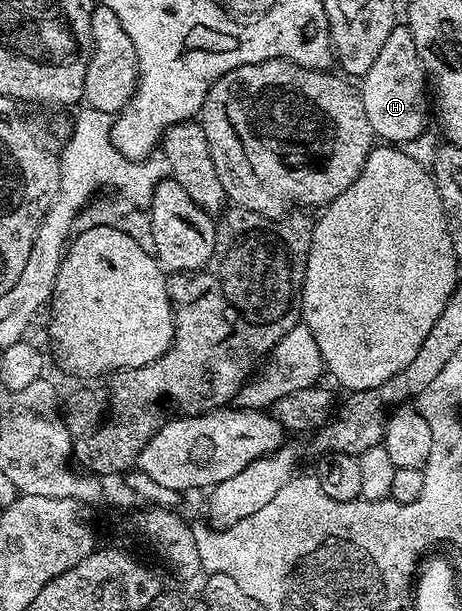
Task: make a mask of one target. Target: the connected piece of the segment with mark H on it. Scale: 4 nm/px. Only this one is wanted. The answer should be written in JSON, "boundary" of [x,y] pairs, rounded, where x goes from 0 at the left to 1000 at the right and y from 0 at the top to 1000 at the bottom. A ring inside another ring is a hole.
{"boundary":[[[857,41],[842,54],[842,62],[833,65],[833,74],[825,74],[825,87],[807,98],[807,106],[799,106],[799,119],[781,124],[781,154],[790,172],[790,191],[799,191],[799,205],[807,218],[831,236],[838,237],[881,237],[896,227],[907,227],[916,221],[916,213],[924,208],[924,182],[929,188],[929,131],[924,115],[916,111],[911,93],[903,87],[903,72],[894,69],[894,54],[877,41]]]}

